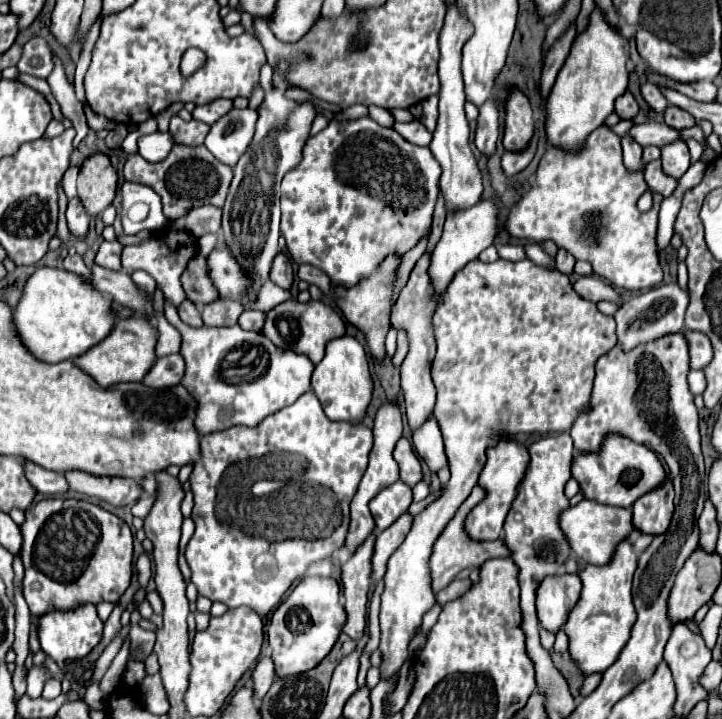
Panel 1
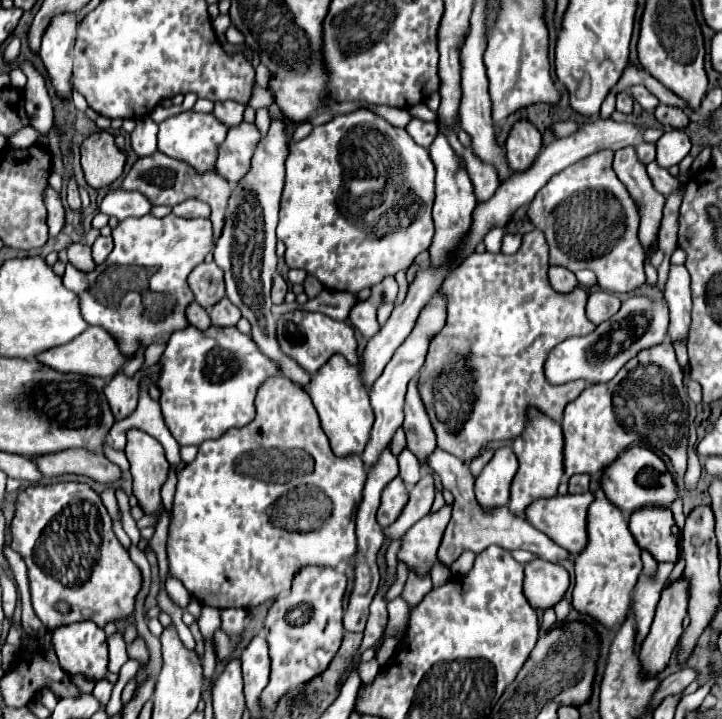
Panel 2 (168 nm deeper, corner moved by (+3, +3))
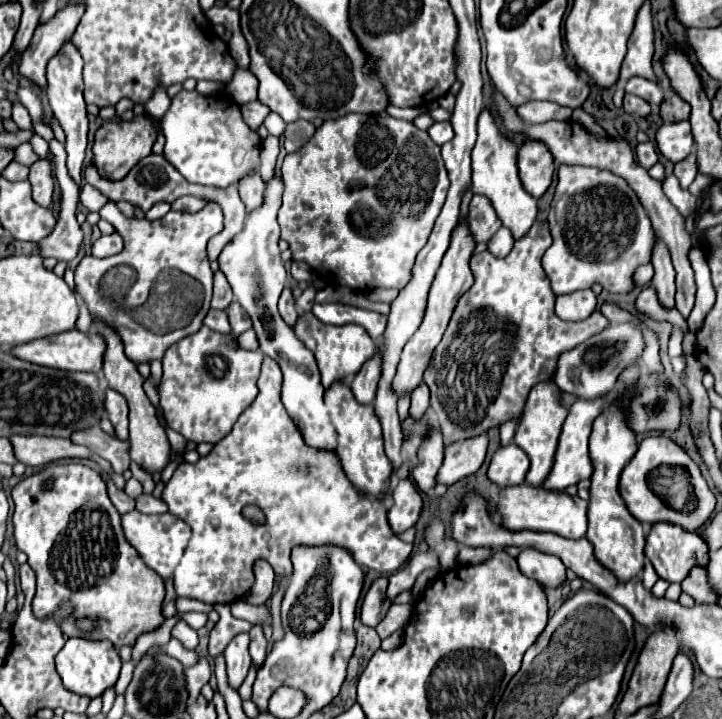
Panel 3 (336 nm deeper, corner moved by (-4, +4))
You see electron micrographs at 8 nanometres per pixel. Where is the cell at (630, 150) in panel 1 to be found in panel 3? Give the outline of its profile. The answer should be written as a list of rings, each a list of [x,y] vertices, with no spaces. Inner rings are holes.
[[[656,241],[654,253],[652,253],[652,265],[654,265],[654,277],[652,287],[656,289],[656,295],[664,307],[674,307],[674,267],[668,255],[668,247],[662,241]]]

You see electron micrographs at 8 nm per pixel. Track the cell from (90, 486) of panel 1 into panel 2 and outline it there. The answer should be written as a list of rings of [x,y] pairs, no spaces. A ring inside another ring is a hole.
[[[65,450],[49,456],[39,456],[37,466],[49,478],[63,474],[77,474],[107,486],[121,480],[121,470],[117,468],[117,464],[109,462],[103,454],[95,454],[87,450]]]

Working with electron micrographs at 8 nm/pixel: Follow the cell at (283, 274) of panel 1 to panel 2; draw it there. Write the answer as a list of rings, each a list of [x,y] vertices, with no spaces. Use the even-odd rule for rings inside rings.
[[[277,274],[277,276],[273,278],[273,290],[271,290],[273,304],[281,304],[283,298],[285,298],[285,294],[287,294],[287,280],[285,280],[281,274]]]

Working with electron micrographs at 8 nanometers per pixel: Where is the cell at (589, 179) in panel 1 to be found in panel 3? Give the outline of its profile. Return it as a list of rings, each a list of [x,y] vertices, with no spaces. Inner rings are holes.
[[[560,165],[558,187],[554,193],[548,223],[550,223],[550,233],[554,237],[554,243],[544,253],[542,267],[556,295],[590,289],[594,283],[600,283],[610,293],[630,293],[634,289],[634,283],[632,283],[634,269],[644,263],[650,263],[652,247],[656,245],[652,223],[636,193],[628,187],[624,179],[612,175],[610,171],[600,171],[596,167]]]

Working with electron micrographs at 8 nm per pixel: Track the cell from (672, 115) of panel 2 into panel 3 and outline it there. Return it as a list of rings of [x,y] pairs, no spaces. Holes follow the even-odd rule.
[[[670,95],[660,105],[660,117],[664,119],[664,123],[676,123],[676,121],[688,119],[690,105],[684,99],[680,99],[678,95]]]

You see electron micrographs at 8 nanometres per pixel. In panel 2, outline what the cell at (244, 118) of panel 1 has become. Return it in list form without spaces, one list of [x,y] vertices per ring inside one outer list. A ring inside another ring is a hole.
[[[241,122],[237,126],[229,126],[227,138],[221,146],[217,146],[217,162],[215,168],[229,182],[237,182],[251,168],[253,148],[259,140],[259,132],[253,122]]]

